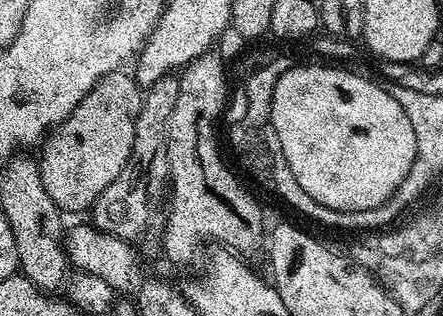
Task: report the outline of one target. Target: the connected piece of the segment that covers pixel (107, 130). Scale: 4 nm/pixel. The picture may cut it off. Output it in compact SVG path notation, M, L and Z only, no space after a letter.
M119 69L110 75L105 75L86 94L84 101L80 101L76 105L74 112L64 122L53 128L41 144L40 166L44 189L48 193L48 197L52 197L52 201L63 212L82 211L85 207L86 210L93 208L100 193L104 193L104 189L108 189L108 185L112 185L112 181L116 181L116 177L120 177L120 173L128 161L134 140L134 126L140 113L144 91L134 80L133 74L126 72L125 75L124 72L125 70Z

